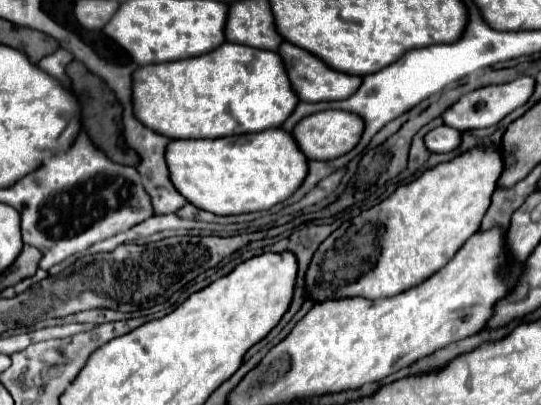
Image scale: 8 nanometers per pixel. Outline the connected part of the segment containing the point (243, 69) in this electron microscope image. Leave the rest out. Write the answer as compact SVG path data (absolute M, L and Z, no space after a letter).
M225 42L219 48L215 48L209 54L203 56L195 56L195 58L185 58L185 60L177 60L177 62L163 62L163 64L147 64L147 66L139 66L133 72L133 114L135 118L143 124L149 126L149 130L167 136L169 140L189 140L189 138L223 138L223 136L233 136L233 134L247 134L247 132L261 132L261 130L269 130L269 128L279 128L281 122L287 120L287 116L293 112L293 108L297 106L297 96L293 94L291 86L289 86L289 78L285 74L285 66L281 66L281 58L277 56L277 52L271 50L253 50L251 46L241 46L241 44L233 44L233 42Z

